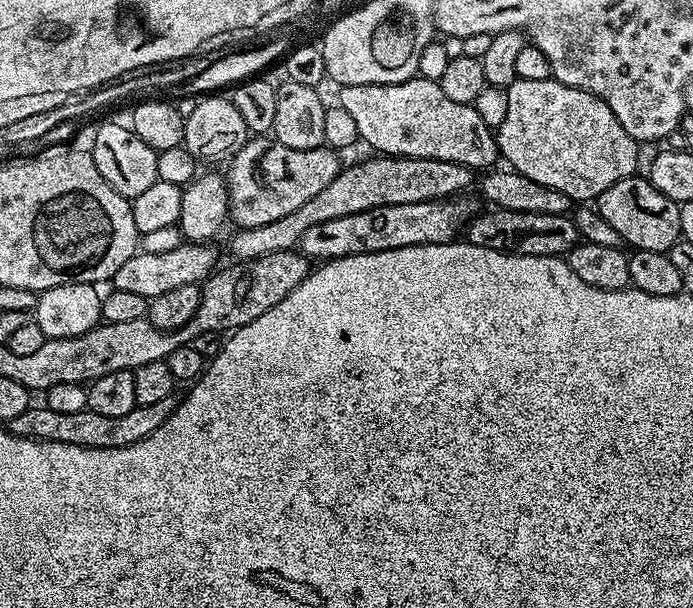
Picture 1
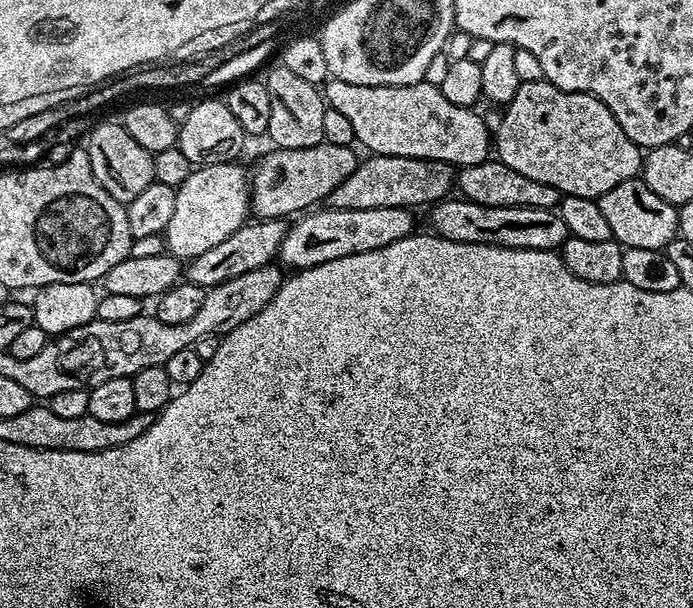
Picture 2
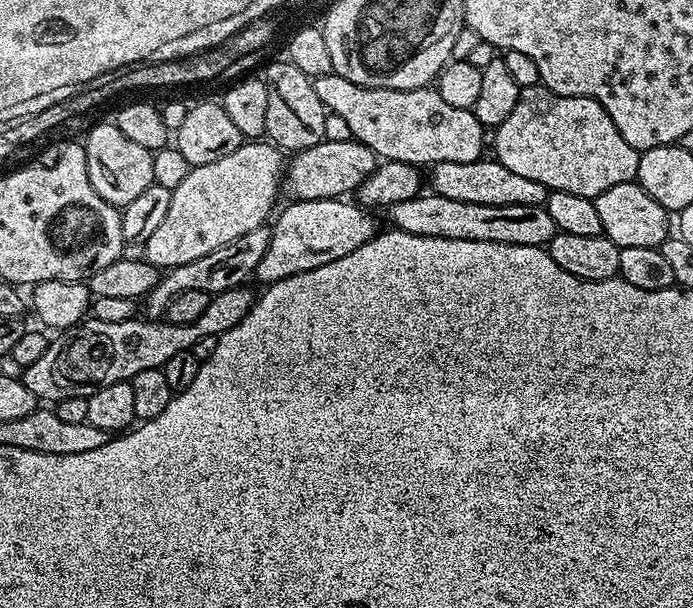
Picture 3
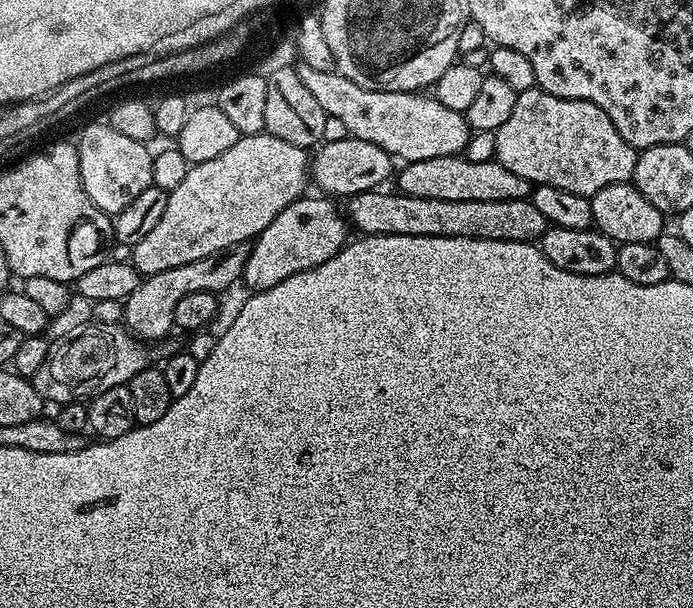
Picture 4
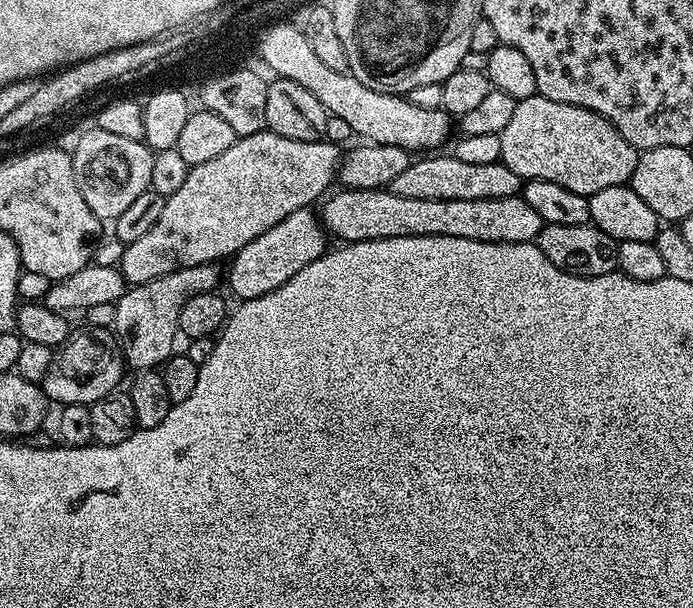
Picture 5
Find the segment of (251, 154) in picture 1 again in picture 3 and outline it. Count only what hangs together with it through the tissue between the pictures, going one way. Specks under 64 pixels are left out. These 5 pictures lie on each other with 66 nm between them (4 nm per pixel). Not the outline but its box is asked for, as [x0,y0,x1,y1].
[282,139,378,201]

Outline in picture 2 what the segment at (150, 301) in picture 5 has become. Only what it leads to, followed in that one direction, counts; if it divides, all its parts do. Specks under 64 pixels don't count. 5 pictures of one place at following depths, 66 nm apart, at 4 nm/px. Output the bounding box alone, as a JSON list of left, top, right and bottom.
[182,218,289,290]

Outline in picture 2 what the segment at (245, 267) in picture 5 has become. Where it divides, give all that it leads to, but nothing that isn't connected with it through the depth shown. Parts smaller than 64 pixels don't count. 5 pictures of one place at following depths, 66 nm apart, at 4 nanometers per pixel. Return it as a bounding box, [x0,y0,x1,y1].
[279,206,413,270]

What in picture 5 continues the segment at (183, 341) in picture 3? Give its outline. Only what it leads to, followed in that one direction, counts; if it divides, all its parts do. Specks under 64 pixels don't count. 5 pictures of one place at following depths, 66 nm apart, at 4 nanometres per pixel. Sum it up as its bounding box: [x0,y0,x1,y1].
[42,328,126,405]

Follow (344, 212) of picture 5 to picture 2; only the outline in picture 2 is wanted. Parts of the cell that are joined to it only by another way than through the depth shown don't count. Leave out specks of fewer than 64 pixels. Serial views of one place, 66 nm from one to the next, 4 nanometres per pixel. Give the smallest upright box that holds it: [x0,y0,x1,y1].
[430,198,567,252]

